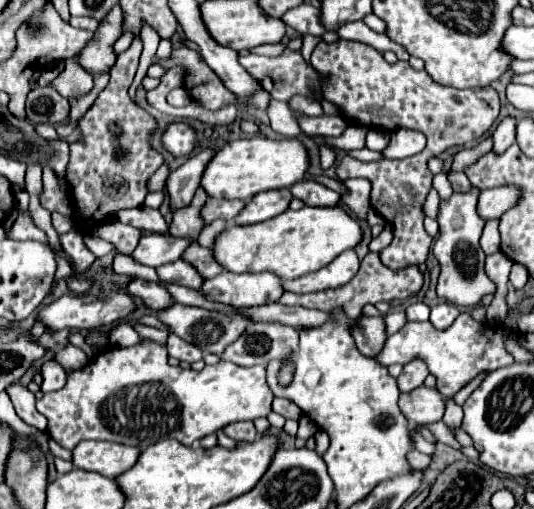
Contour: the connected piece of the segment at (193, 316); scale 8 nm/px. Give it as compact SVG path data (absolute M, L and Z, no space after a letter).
M174 302L172 308L164 310L158 314L158 320L168 326L170 334L176 334L178 338L198 346L202 352L210 352L210 354L222 354L224 348L228 344L232 344L234 340L238 340L238 336L246 330L246 326L250 324L244 316L224 316L220 312L212 312L212 310L202 310L202 308L194 308L194 306L184 306Z

